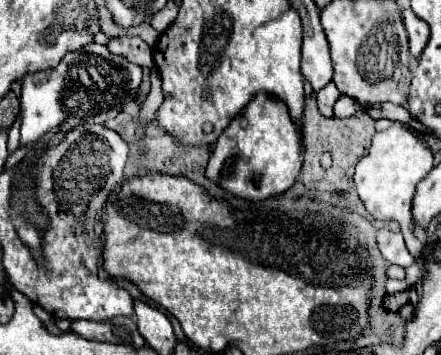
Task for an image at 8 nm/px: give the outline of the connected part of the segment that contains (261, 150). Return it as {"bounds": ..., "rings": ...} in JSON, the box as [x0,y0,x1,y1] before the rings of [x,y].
{"bounds":[207,91,301,199],"rings":[[[261,91],[217,139],[207,165],[207,177],[237,197],[265,199],[287,191],[295,183],[301,157],[301,129],[291,119],[287,105]]]}

